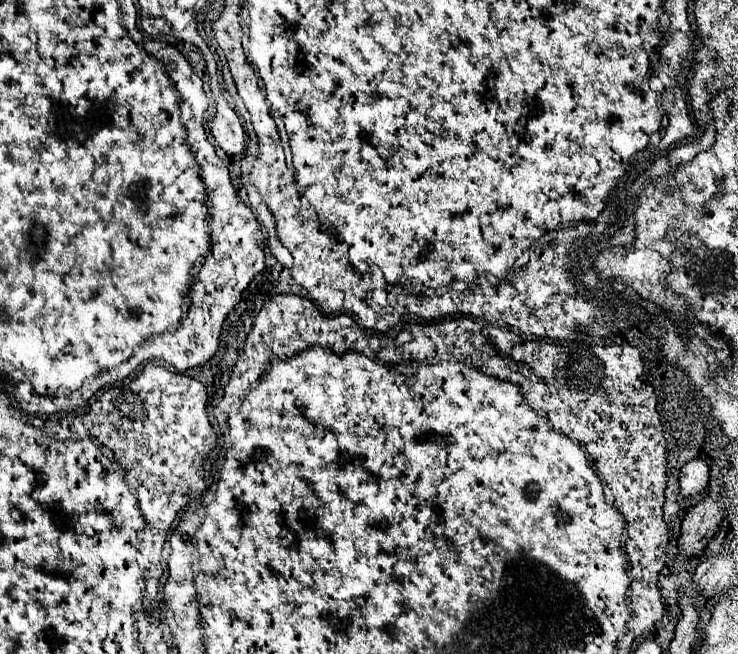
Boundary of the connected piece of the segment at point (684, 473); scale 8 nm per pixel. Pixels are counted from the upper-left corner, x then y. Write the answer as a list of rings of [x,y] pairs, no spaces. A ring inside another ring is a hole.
[[[691,459],[681,467],[681,489],[685,497],[697,497],[699,493],[705,491],[709,481],[709,467],[703,459]]]

